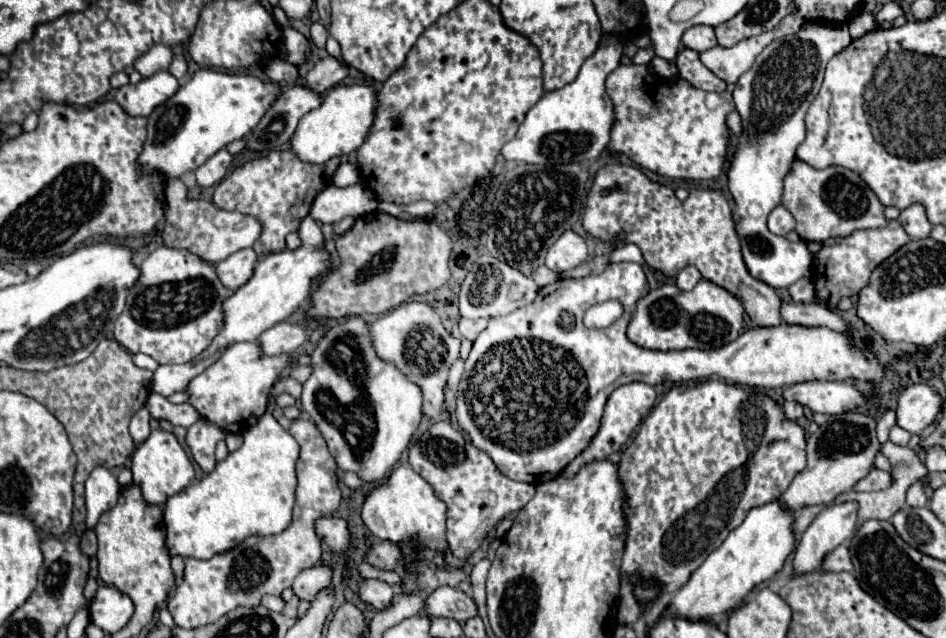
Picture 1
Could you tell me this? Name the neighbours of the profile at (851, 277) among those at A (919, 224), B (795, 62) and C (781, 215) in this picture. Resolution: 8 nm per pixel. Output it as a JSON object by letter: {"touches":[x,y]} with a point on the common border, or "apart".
{"A":{"touches":[903,229]},"B":{"touches":[811,266]},"C":"apart"}

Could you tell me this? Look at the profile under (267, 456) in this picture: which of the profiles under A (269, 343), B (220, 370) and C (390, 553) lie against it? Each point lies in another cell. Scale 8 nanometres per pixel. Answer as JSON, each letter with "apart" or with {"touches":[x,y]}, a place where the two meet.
{"A":"apart","B":{"touches":[254,421]},"C":"apart"}

